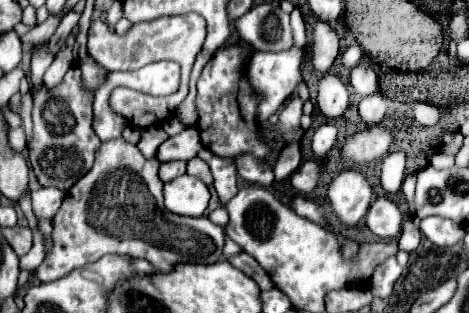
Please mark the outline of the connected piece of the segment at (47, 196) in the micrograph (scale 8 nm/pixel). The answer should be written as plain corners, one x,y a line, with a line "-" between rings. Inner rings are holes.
42,187
32,191
32,209
38,219
52,219
64,201
64,193
56,187

